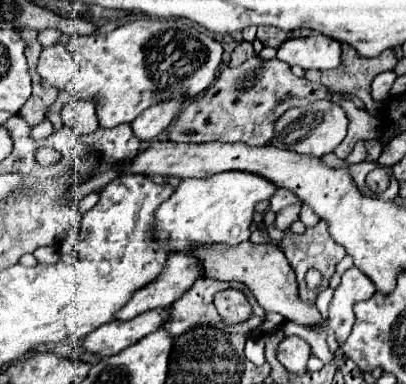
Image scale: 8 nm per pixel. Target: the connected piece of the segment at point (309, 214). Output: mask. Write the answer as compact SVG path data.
M303 204L303 206L301 206L299 218L301 218L301 222L303 222L305 226L315 226L315 224L319 222L319 216L313 212L313 208L311 208L309 204Z

